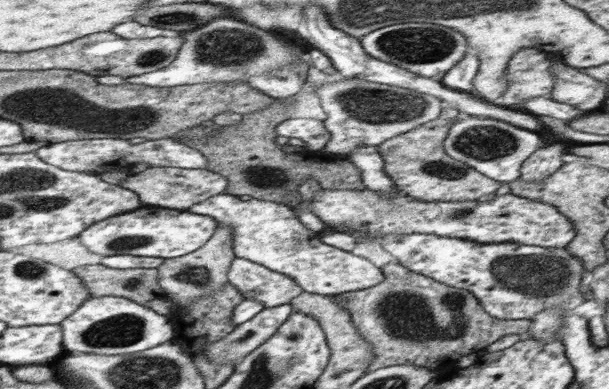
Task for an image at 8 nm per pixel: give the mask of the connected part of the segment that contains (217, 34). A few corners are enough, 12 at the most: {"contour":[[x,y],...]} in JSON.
{"contour":[[230,16],[183,29],[178,60],[126,83],[246,81],[305,54]]}

